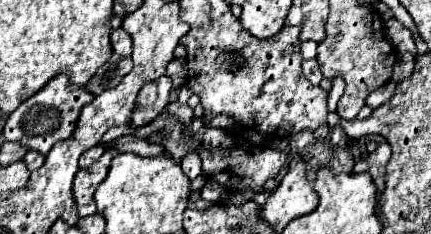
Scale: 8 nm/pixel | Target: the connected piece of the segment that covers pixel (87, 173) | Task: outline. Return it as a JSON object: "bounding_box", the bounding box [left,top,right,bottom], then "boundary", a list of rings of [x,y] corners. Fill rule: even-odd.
{"bounding_box":[72,149,116,217],"boundary":[[[106,149],[104,155],[92,163],[86,169],[80,169],[74,177],[74,187],[72,187],[72,197],[78,207],[78,217],[88,217],[96,213],[96,203],[94,203],[94,191],[100,185],[102,179],[106,179],[110,161],[116,157],[116,149]]]}

